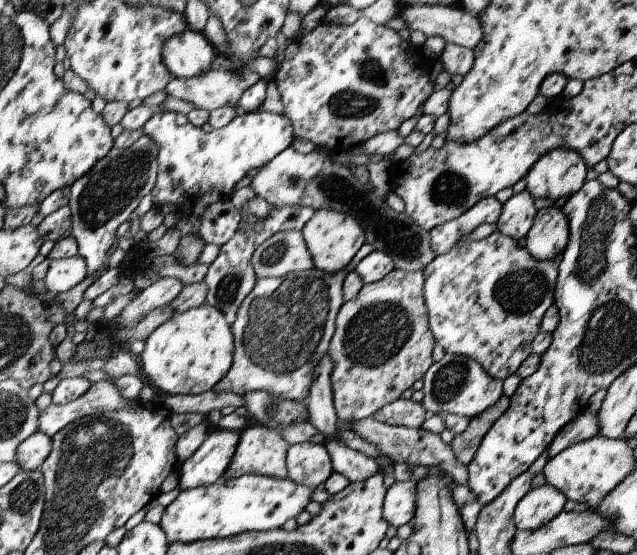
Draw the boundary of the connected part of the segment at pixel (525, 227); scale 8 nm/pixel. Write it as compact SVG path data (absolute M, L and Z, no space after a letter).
M526 189L513 195L502 204L501 215L495 223L496 229L514 240L526 237L537 213L535 200Z

